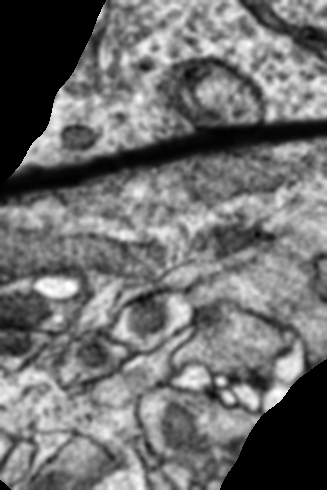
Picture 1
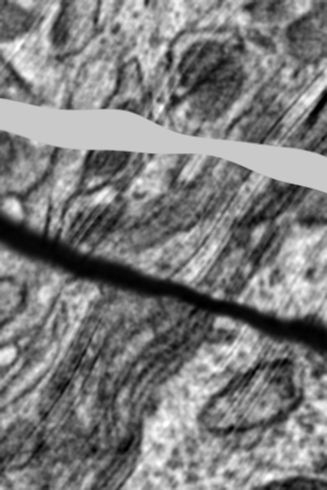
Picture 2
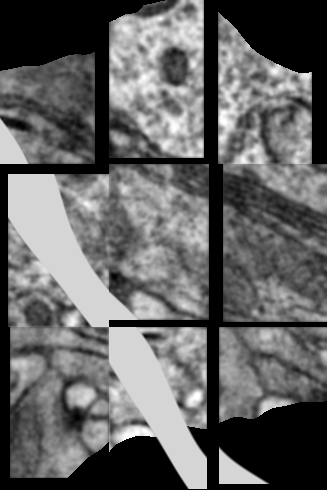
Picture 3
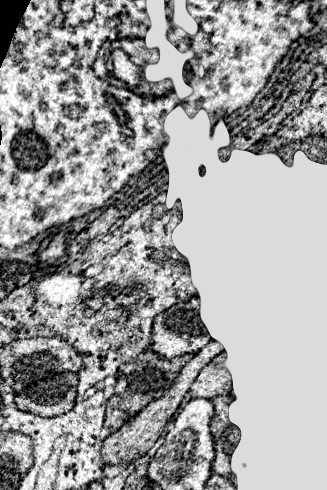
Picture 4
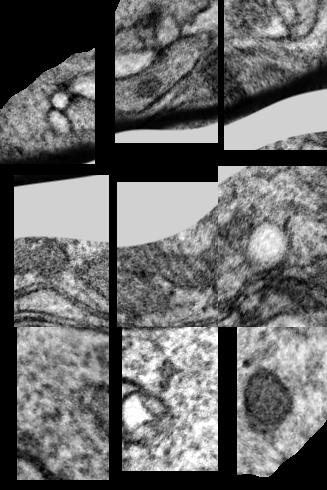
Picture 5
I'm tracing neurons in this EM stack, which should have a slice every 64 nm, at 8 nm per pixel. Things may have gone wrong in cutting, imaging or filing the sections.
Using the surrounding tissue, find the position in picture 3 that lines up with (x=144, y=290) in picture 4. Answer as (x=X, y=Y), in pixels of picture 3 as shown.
(x=125, y=246)

